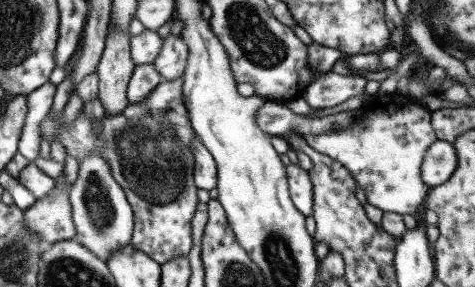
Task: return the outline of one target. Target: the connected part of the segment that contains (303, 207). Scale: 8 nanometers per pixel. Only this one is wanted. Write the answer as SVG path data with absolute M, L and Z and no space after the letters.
M298 165L285 167L286 182L292 205L304 216L312 215L312 183L307 171Z

